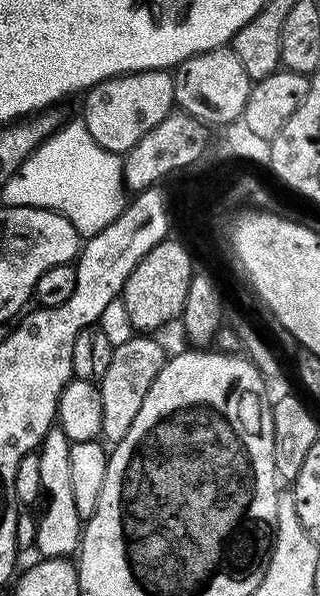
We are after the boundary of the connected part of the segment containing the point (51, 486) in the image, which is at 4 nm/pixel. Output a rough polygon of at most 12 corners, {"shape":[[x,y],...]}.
{"shape":[[50,430],[36,453],[45,512],[36,551],[69,558],[83,531],[69,439]]}

